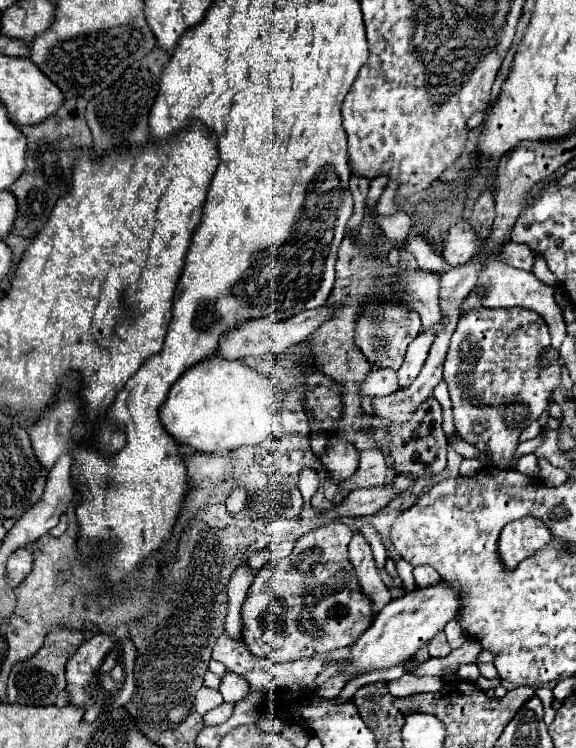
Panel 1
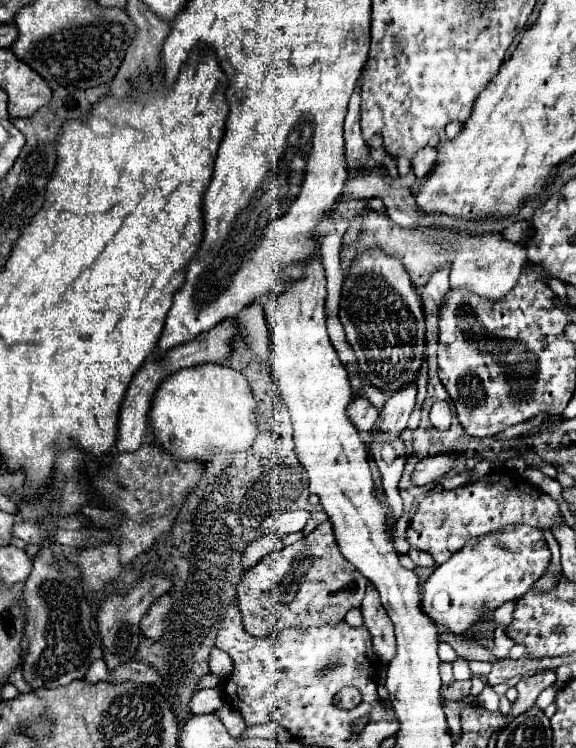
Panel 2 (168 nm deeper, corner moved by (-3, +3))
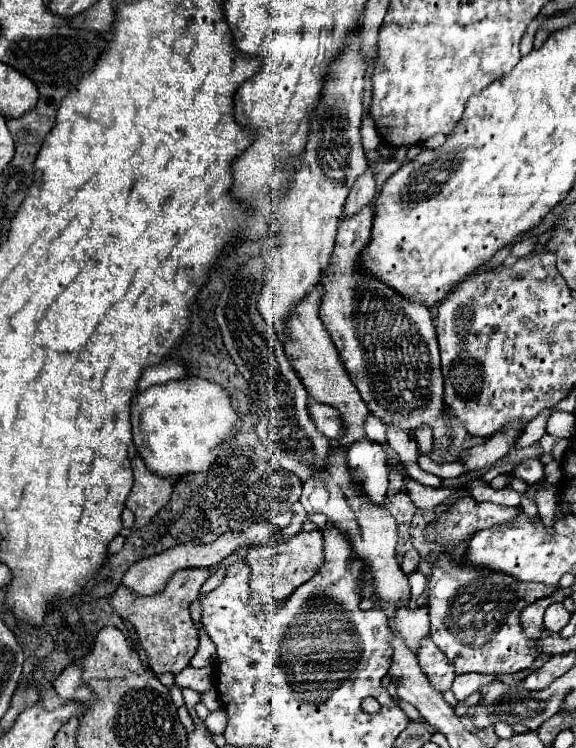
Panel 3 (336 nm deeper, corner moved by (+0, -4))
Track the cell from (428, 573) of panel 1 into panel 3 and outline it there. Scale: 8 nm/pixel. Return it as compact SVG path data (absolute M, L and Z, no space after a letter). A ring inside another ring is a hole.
M409 549L401 559L401 569L405 575L411 575L419 565L419 553L415 549Z

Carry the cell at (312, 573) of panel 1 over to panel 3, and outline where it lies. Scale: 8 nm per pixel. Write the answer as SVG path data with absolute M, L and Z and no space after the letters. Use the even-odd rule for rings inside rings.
M313 529L299 531L287 541L269 539L267 543L249 547L247 563L251 567L251 605L257 605L257 599L261 603L269 603L273 597L283 599L291 589L299 587L301 581L311 579L315 575L315 569L323 565L323 535L319 529Z

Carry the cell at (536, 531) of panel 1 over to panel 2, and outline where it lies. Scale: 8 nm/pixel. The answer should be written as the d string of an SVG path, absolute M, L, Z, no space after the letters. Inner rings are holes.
M516 524L468 542L448 562L438 566L422 586L422 612L452 634L466 632L488 612L526 594L550 562L544 534L532 526Z

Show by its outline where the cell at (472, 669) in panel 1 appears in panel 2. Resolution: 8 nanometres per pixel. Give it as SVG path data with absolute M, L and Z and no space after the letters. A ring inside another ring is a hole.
M482 676L481 680L484 681L485 687L484 690L482 690L482 694L478 696L480 704L486 706L488 710L498 710L498 694L496 694L494 688L488 684L486 677Z

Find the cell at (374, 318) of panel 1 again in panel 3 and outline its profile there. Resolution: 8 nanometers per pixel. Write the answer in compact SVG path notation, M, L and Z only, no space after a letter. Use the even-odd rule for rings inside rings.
M363 207L353 217L339 219L331 261L319 281L323 285L321 321L371 415L385 425L395 425L409 433L427 425L433 431L433 447L447 449L453 435L443 417L447 405L443 399L445 389L431 313L427 307L399 297L391 287L357 269L359 251L371 237L371 223L371 207Z

